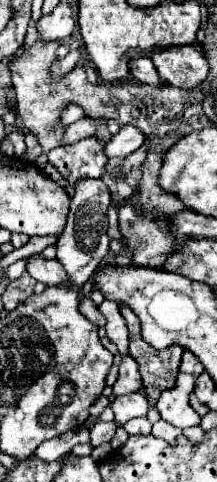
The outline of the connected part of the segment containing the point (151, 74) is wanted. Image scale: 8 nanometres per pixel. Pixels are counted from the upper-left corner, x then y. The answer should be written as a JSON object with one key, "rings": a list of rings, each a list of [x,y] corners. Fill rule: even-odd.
{"rings":[[[139,57],[129,61],[129,71],[131,75],[139,81],[139,83],[147,83],[147,85],[161,85],[161,79],[157,75],[157,69],[153,65],[153,61],[149,57]]]}

